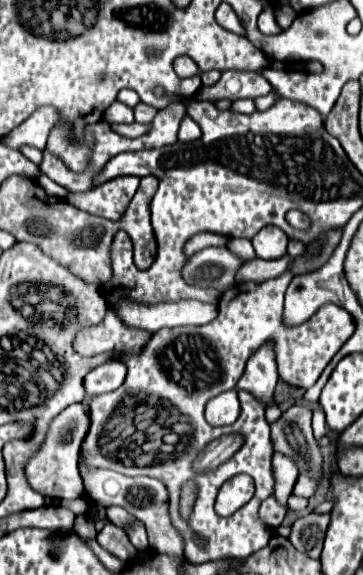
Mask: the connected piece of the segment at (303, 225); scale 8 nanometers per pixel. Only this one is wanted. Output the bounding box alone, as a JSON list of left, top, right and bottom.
[286,210,310,230]

